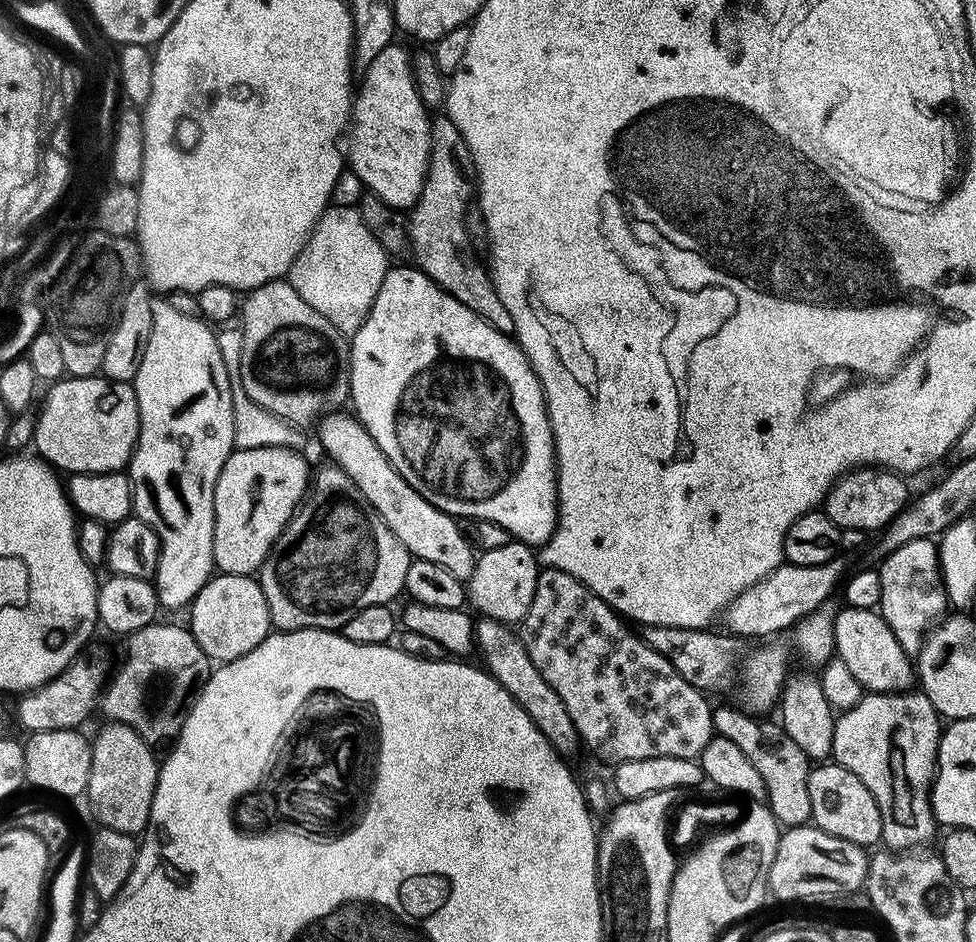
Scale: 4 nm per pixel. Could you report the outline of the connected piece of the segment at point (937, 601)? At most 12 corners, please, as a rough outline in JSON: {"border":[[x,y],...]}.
{"border":[[935,539],[887,553],[878,611],[912,658],[949,607]]}

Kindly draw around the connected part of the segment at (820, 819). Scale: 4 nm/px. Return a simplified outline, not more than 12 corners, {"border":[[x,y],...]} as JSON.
{"border":[[835,762],[808,776],[811,823],[868,850],[882,814],[862,778]]}

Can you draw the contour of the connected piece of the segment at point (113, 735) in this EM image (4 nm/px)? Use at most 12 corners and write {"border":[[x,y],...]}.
{"border":[[125,724],[91,737],[99,823],[148,826],[158,756]]}

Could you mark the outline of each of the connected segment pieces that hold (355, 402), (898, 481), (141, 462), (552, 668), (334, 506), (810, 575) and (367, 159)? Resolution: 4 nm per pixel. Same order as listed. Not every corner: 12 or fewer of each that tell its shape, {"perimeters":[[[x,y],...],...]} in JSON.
{"perimeters":[[[419,267],[350,336],[350,408],[438,510],[556,531],[523,350]],[[861,466],[836,477],[822,511],[876,534],[909,503],[903,475]],[[171,299],[134,387],[126,475],[160,539],[161,609],[214,572],[214,486],[234,451],[217,333]],[[578,578],[518,635],[609,766],[696,760],[709,697]],[[338,467],[258,570],[272,627],[343,629],[414,559]],[[843,558],[781,562],[722,613],[733,637],[787,633],[841,587]],[[410,54],[359,81],[346,162],[391,208],[420,201],[432,158]]]}

